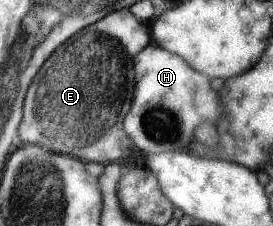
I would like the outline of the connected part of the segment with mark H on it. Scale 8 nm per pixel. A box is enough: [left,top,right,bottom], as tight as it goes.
[123,44,224,152]

